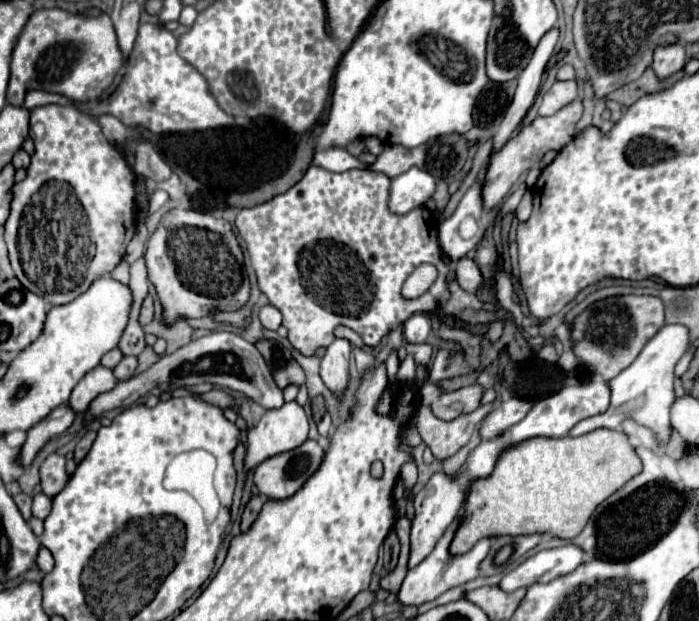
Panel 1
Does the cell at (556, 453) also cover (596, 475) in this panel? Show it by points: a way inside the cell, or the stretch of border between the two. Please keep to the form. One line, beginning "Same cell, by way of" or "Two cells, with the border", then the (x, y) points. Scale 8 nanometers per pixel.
Same cell, by way of (578, 459)

